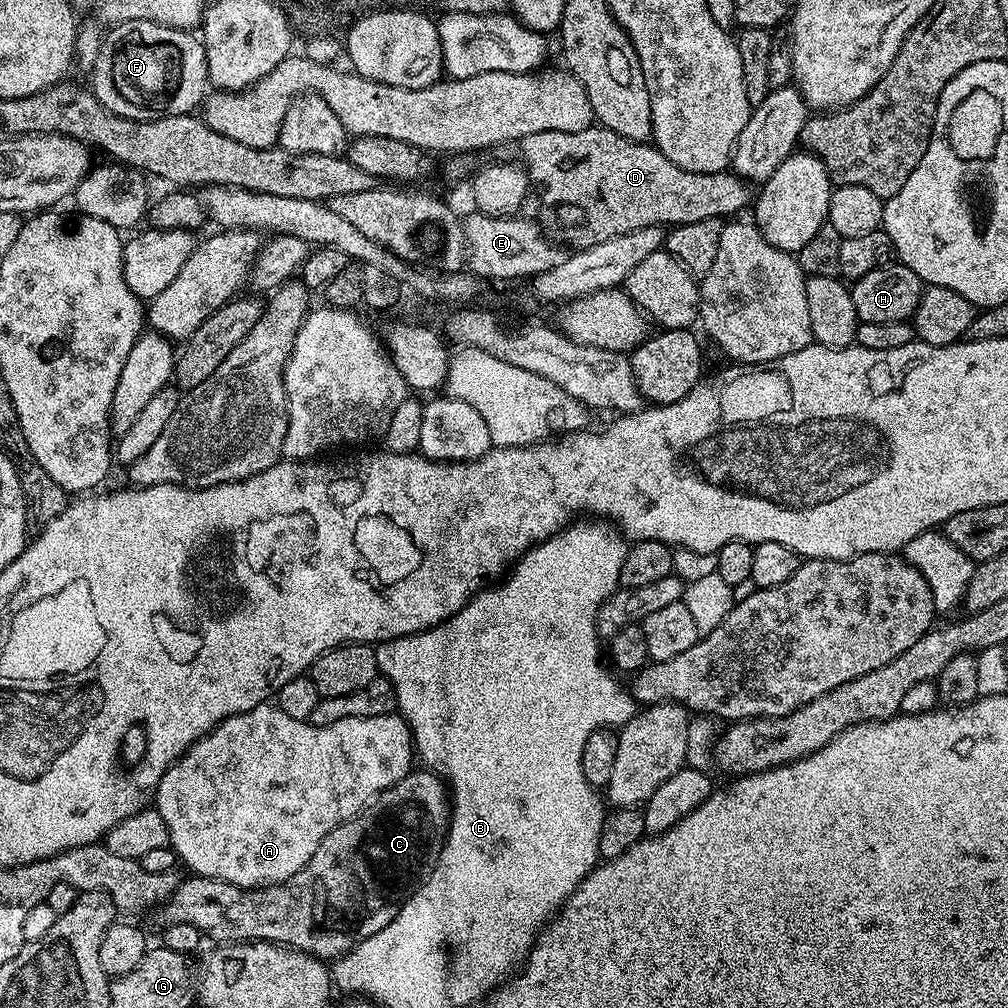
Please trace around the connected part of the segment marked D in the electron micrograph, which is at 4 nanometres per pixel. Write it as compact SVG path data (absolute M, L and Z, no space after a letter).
M593 126L586 130L578 130L577 132L543 132L542 134L530 134L526 138L518 141L520 148L520 160L525 172L528 174L528 183L540 195L540 216L538 215L538 223L545 233L553 241L569 244L569 249L579 250L581 248L589 248L590 246L598 246L598 242L606 242L610 238L614 238L618 234L626 234L633 232L639 228L646 226L675 226L677 224L689 224L690 222L702 222L703 220L719 220L721 218L732 218L735 212L740 212L744 208L744 188L745 181L731 171L722 172L687 172L678 166L674 166L674 162L670 162L670 158L666 158L660 153L659 148L651 143L635 144L633 140L622 138L622 134L614 134L614 130L603 126Z

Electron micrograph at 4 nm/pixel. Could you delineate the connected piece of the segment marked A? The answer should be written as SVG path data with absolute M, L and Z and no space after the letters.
M265 702L259 704L254 710L226 718L211 732L205 734L201 740L197 740L179 760L175 760L160 779L160 785L156 787L154 806L162 814L162 822L166 822L168 842L176 852L177 861L181 865L185 864L189 868L187 870L189 873L221 880L239 888L266 888L269 884L286 882L286 878L298 874L298 870L302 870L306 862L314 858L314 850L318 850L322 838L326 838L330 830L342 826L350 818L363 812L381 792L394 786L402 778L406 778L413 768L412 731L408 729L408 724L399 714L371 716L370 718L342 718L338 722L320 728L308 720L290 718L290 714L286 714L275 703Z

